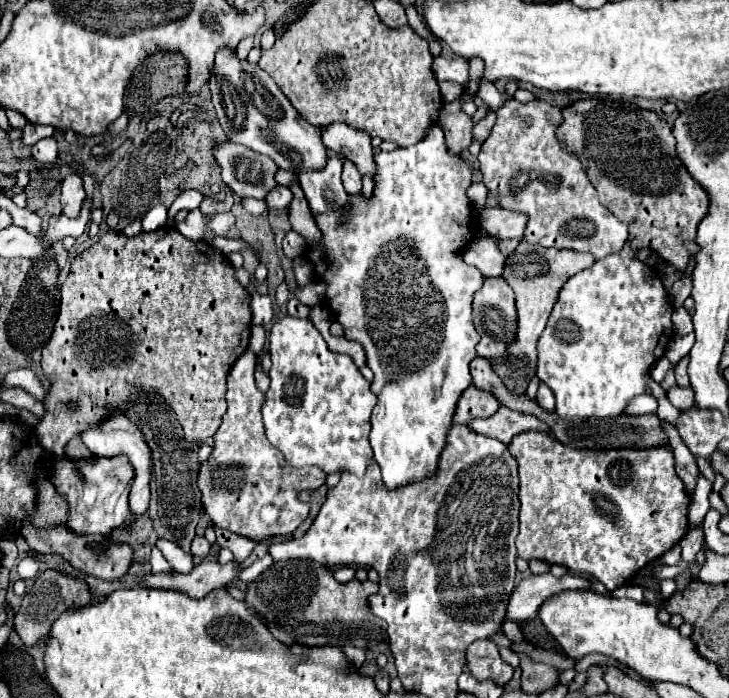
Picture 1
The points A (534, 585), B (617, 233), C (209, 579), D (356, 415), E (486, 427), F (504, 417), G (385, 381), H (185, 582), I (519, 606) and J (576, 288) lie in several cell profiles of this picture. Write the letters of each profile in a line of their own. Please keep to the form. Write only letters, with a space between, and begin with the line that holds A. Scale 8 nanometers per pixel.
A I
B
C H
D
E F
G
J

